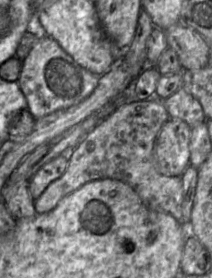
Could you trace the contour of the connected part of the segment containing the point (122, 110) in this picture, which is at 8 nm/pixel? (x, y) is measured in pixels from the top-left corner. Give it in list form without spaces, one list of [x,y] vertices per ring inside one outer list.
[[[164,100],[122,102],[103,119],[72,151],[64,174],[52,182],[34,200],[36,214],[53,210],[58,202],[83,185],[101,179],[115,179],[128,184],[150,210],[164,212],[182,221],[182,180],[164,176],[154,165],[153,147],[162,126],[170,119]]]

